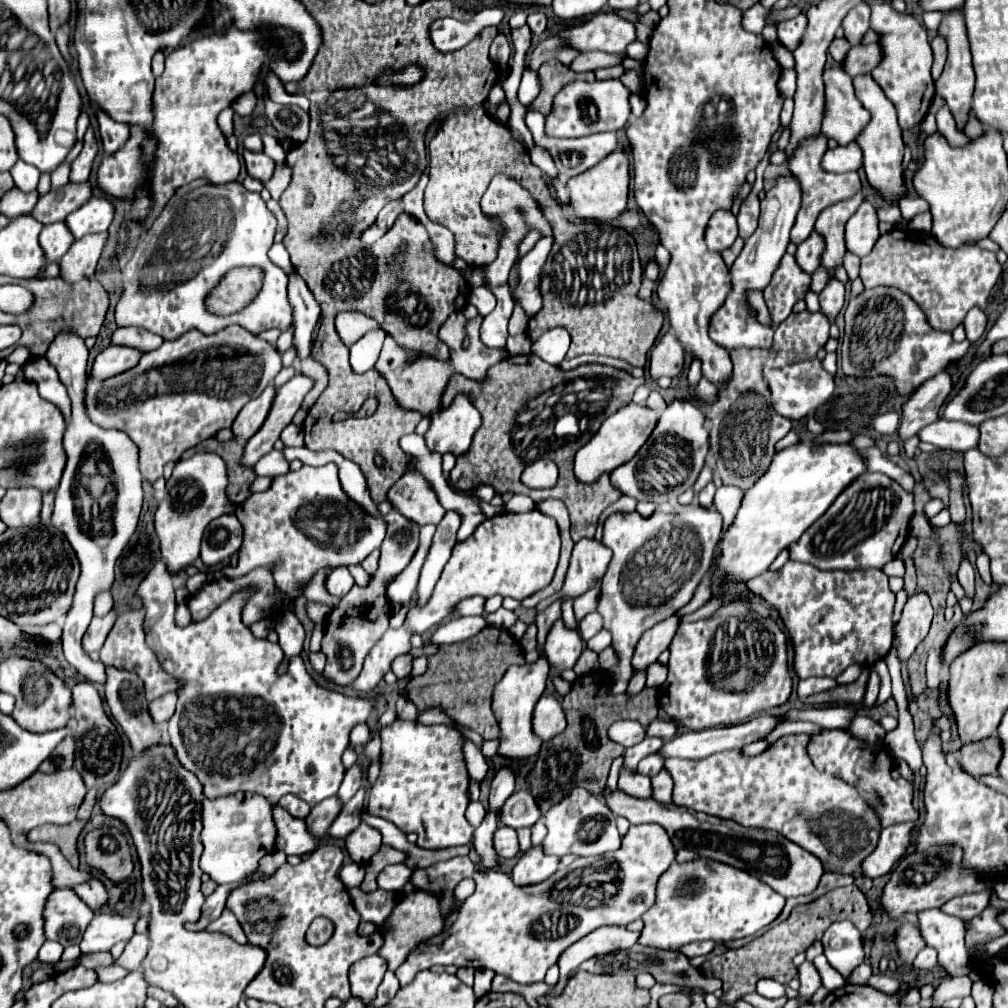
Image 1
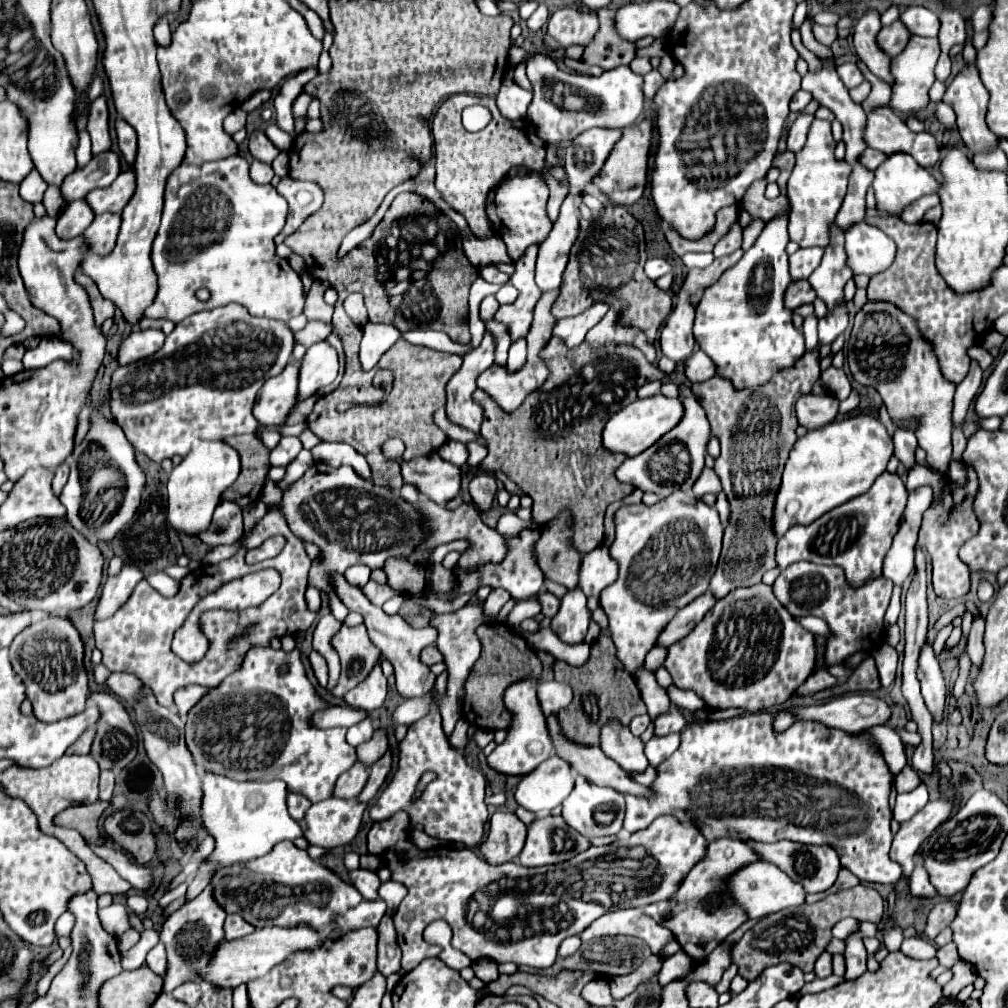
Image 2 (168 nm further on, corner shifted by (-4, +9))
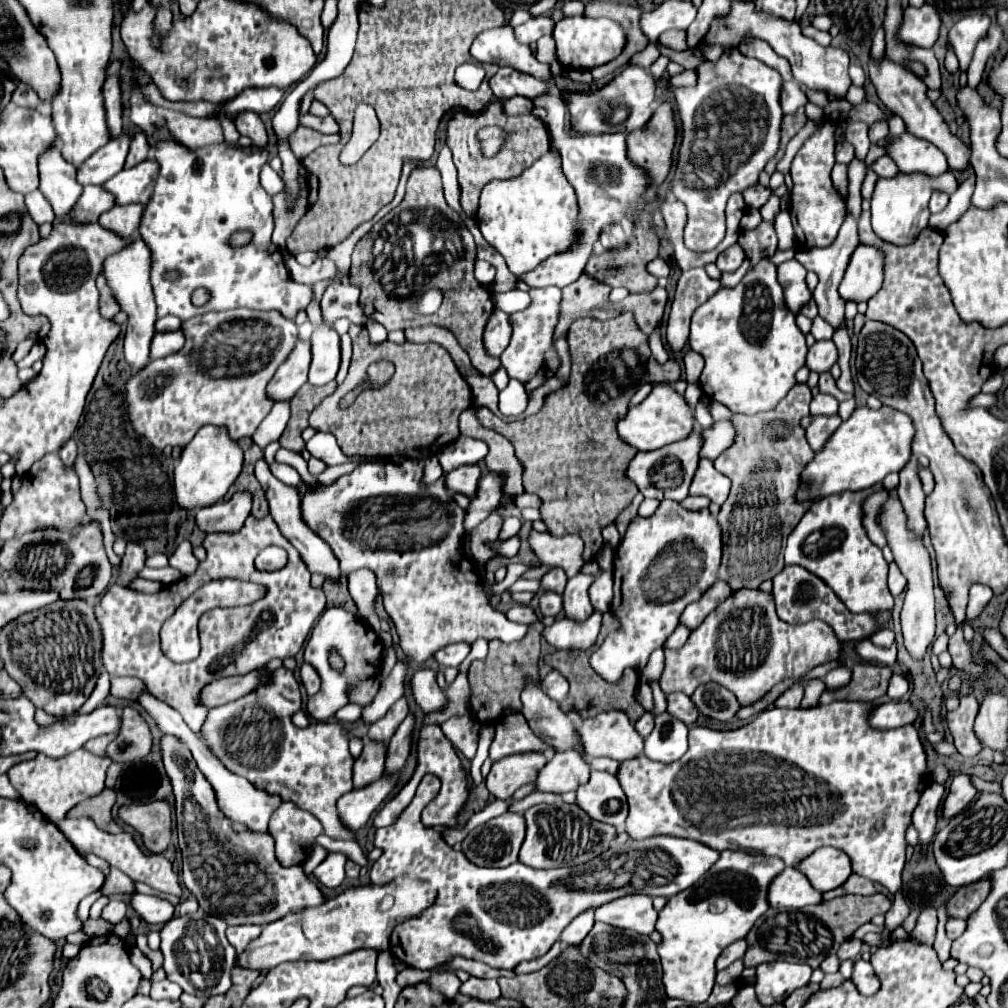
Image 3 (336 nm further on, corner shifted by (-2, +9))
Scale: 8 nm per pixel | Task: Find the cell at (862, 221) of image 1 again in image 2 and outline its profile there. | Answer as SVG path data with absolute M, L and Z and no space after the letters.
M861 222L845 234L845 254L853 276L865 274L871 278L887 270L895 260L895 242L879 228Z

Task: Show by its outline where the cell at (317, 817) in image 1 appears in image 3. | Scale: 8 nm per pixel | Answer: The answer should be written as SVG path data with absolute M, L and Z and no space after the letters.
M365 740L361 756L353 764L353 788L363 788L369 782L375 782L383 774L385 762L385 744Z

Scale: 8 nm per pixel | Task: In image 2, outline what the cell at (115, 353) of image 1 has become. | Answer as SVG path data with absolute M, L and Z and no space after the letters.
M135 330L129 334L119 348L119 364L131 364L135 360L147 358L155 354L165 342L165 334L161 330Z

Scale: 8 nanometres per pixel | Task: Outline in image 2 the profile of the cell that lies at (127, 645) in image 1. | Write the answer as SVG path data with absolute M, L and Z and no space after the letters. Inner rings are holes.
M271 510L251 528L249 534L241 536L241 548L235 556L219 562L217 566L199 566L197 570L189 572L181 580L181 588L175 596L165 598L157 590L153 590L147 584L147 580L141 580L135 586L131 598L111 618L95 622L95 646L103 654L103 665L111 672L135 674L137 678L141 678L141 682L145 682L153 690L153 694L161 706L175 710L173 694L177 688L183 688L189 684L217 686L219 682L223 682L223 678L227 678L241 666L243 654L247 654L247 650L251 650L251 646L269 646L273 638L281 640L283 636L293 636L297 644L303 642L305 632L311 628L311 624L317 616L317 612L309 610L307 600L305 600L309 568L311 568L311 562L303 550L301 538L297 538L289 530L289 526L279 510ZM277 534L283 534L287 538L283 552L273 560L265 560L261 564L249 566L245 562L247 550L257 548L259 544L265 542L265 538L277 536ZM267 568L273 568L281 574L281 588L271 598L267 598L261 606L241 610L241 612L213 609L201 614L200 628L202 632L205 632L207 640L211 642L209 652L205 654L205 658L201 662L188 664L171 652L175 630L183 624L183 620L187 618L187 614L191 612L191 608L197 604L199 598L203 598L205 594L213 592L215 588L223 586L229 580L235 580L235 578L245 576L255 570L267 570Z

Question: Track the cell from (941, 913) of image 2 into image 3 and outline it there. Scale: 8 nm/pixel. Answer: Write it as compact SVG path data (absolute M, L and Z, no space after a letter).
M981 880L971 886L959 888L947 902L947 916L965 920L985 900L987 892L989 892L989 880Z

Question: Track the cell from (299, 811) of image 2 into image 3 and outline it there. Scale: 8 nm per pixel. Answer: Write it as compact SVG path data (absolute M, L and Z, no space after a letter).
M283 802L269 822L269 834L275 838L275 854L283 866L305 862L315 846L315 836L321 832L321 822L293 802Z

